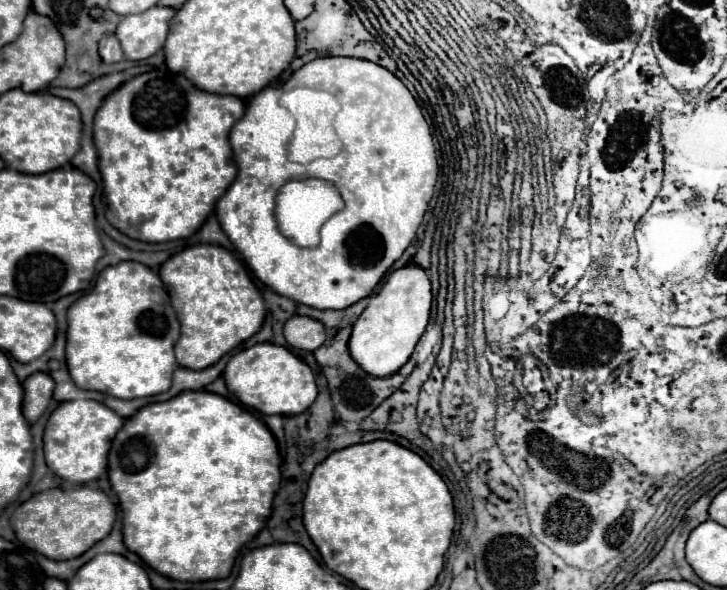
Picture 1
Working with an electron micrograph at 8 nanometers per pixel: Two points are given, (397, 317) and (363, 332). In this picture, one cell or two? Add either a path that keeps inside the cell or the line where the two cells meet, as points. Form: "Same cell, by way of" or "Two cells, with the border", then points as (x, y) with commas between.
Same cell, by way of (388, 339)

